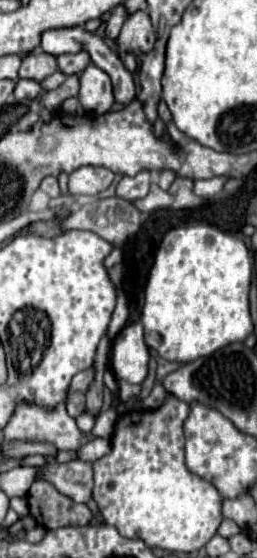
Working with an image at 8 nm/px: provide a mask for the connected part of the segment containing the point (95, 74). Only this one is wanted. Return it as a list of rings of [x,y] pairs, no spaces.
[[[89,63],[85,71],[79,75],[81,79],[81,91],[79,91],[79,103],[81,107],[91,115],[103,115],[113,105],[113,89],[111,79],[105,71],[101,71],[97,65]]]

